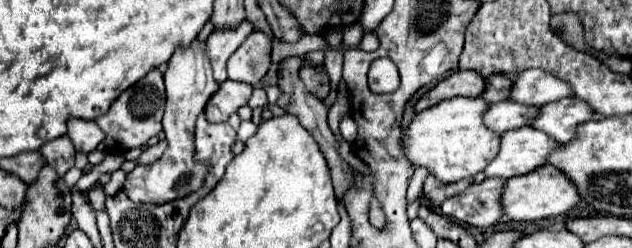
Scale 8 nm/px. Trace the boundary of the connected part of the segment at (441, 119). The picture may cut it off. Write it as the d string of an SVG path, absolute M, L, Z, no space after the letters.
M453 97L451 101L443 101L417 113L403 135L403 149L407 157L417 167L429 167L429 171L435 173L443 183L455 183L477 175L499 153L501 133L487 129L483 123L483 113L487 107L489 103L485 103L481 97Z

